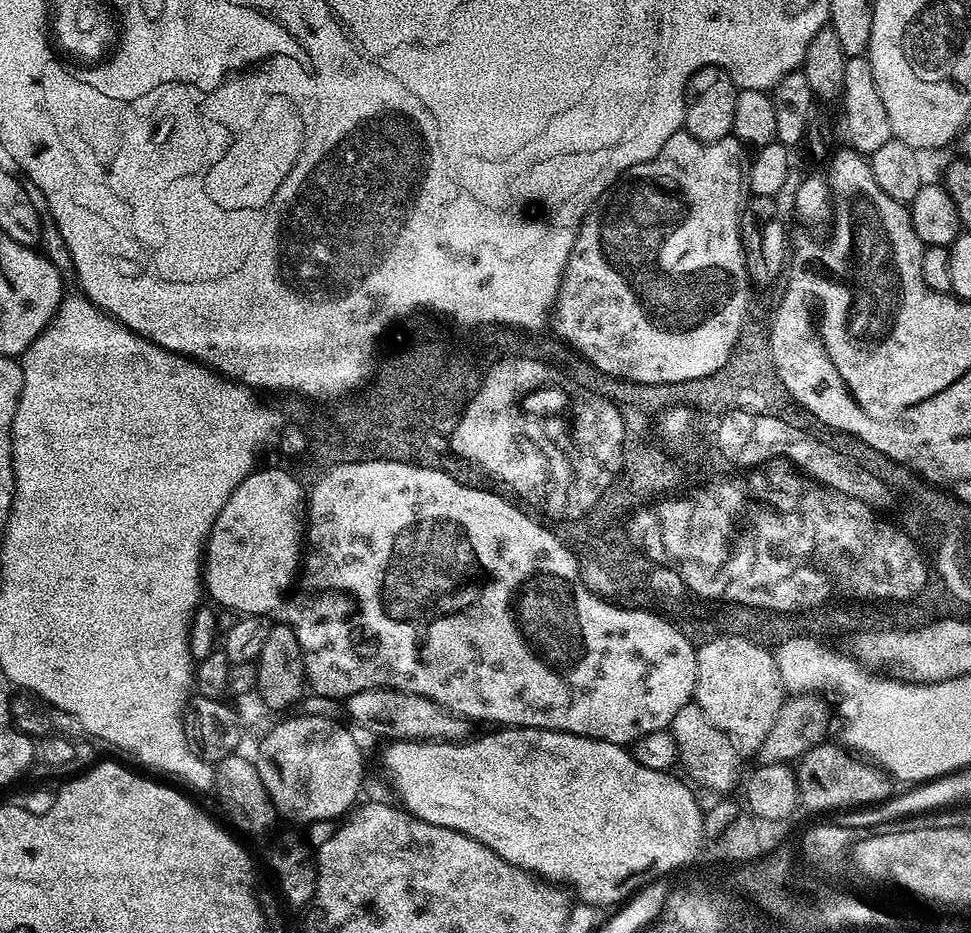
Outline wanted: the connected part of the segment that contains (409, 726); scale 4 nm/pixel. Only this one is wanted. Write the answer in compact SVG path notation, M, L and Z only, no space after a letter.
M367 688L347 697L347 715L360 724L373 724L384 736L397 741L460 742L469 735L469 721L438 702L397 688Z

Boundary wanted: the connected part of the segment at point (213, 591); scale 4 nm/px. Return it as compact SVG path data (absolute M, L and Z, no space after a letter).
M280 468L249 472L234 494L230 494L226 506L222 506L212 533L208 536L204 572L207 595L209 592L222 607L246 616L268 616L279 604L281 607L302 564L302 517L305 512L305 489L304 492L300 489L299 482L290 473Z

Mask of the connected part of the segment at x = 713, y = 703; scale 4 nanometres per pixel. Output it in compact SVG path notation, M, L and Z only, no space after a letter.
M715 638L714 642L704 642L696 648L696 690L694 702L734 742L742 754L759 753L770 734L774 718L786 699L786 689L778 674L778 666L769 649L763 643L752 640L749 644L735 638Z

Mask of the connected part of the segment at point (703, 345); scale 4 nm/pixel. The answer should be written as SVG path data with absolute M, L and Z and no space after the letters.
M685 130L675 132L666 138L666 146L662 146L662 150L658 150L654 153L652 159L641 160L637 162L634 167L627 169L611 187L599 196L596 203L589 208L586 218L580 223L580 229L576 231L572 241L570 256L564 266L564 272L561 274L561 278L564 280L564 289L560 294L559 311L556 312L556 328L559 329L560 333L564 333L564 336L567 336L568 340L572 340L573 344L579 345L580 349L587 352L588 356L591 356L592 360L600 365L600 369L608 376L618 376L622 380L633 380L639 384L677 384L678 382L686 382L687 380L697 380L698 378L712 376L719 368L726 366L726 362L731 359L734 346L746 328L744 319L748 316L748 288L750 289L748 259L744 256L742 219L740 220L740 212L742 216L742 205L746 200L746 156L744 160L744 152L746 152L745 145L741 144L740 141L736 139L735 135L732 134L722 137L720 141L712 141L707 144L704 141L699 141L692 137L691 134Z

